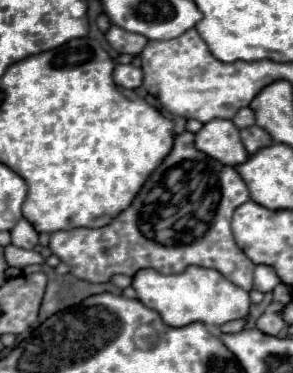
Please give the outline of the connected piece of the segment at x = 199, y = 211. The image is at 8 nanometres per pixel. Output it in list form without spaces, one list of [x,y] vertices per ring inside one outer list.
[[[184,132],[176,136],[172,152],[146,180],[128,210],[98,230],[54,232],[50,250],[70,266],[76,278],[92,284],[108,282],[116,274],[134,276],[144,268],[180,274],[188,266],[202,266],[218,270],[232,284],[250,292],[256,264],[238,248],[230,230],[234,210],[248,200],[250,192],[238,172],[200,152],[194,146],[194,134]]]

